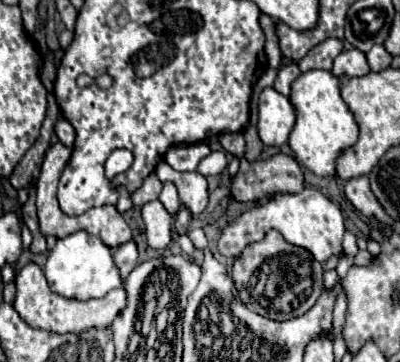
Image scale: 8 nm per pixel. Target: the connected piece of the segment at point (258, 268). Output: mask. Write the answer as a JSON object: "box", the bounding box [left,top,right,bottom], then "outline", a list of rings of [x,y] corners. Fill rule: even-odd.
{"box":[231,229,323,321],"outline":[[[271,229],[265,239],[249,243],[245,251],[235,259],[231,273],[241,301],[255,313],[287,321],[307,313],[323,291],[323,269],[313,255],[301,247],[295,247],[283,239],[283,235]]]}

